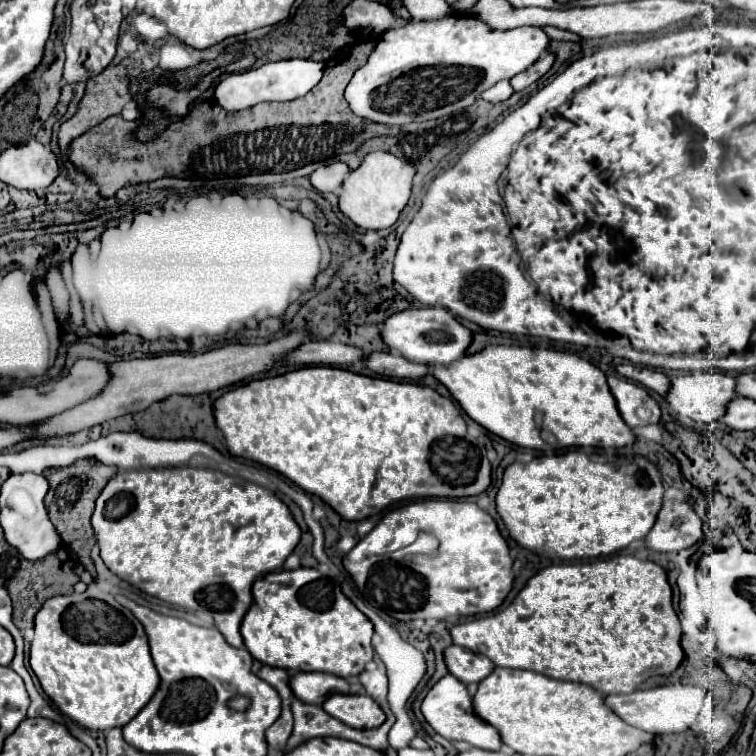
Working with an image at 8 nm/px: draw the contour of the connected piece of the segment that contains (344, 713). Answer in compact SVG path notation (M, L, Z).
M332 694L322 708L352 728L378 728L386 716L368 694Z

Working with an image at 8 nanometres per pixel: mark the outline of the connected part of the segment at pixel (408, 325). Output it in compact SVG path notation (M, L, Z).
M420 308L392 314L384 322L382 340L390 346L392 352L398 352L412 362L446 366L464 356L464 352L472 344L472 330L462 326L446 308Z

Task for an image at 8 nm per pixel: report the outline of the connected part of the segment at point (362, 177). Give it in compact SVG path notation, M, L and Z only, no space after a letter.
M370 152L364 162L344 178L338 194L338 210L362 230L390 228L410 198L414 172L412 162L404 158L388 152Z

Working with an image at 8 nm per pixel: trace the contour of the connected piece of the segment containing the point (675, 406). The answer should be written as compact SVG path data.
M700 372L700 374L680 374L672 378L672 388L666 396L670 408L686 416L698 424L716 424L722 414L726 414L726 406L736 398L736 378L726 376L722 372Z

